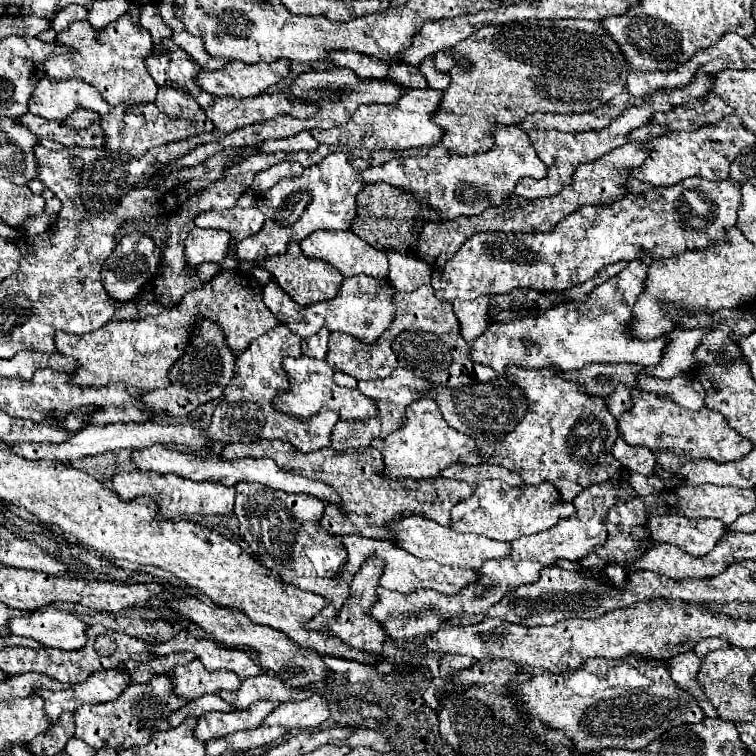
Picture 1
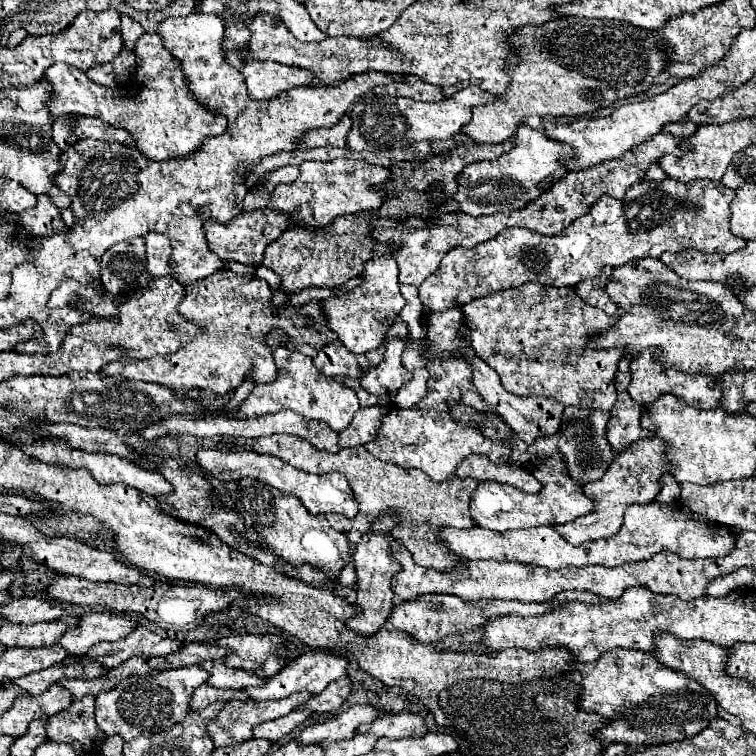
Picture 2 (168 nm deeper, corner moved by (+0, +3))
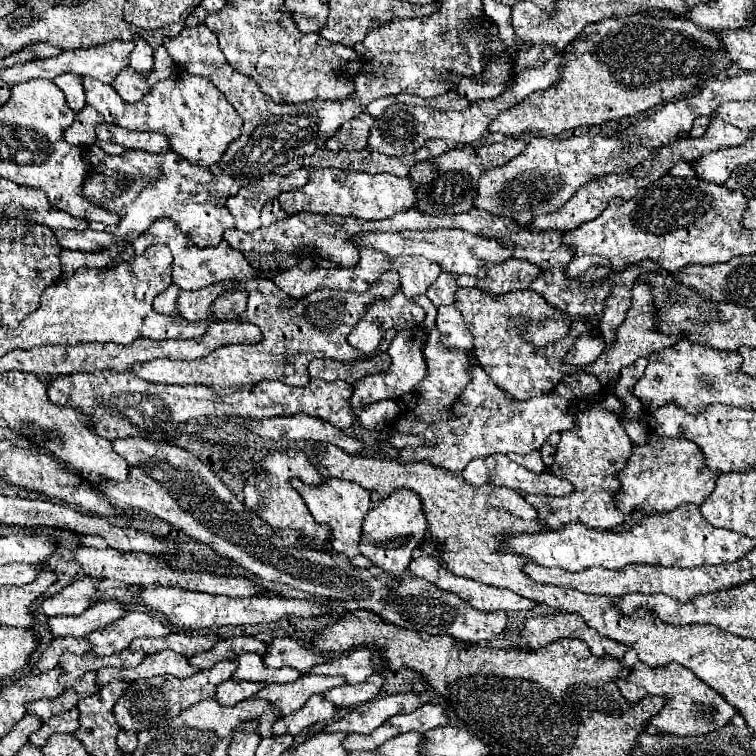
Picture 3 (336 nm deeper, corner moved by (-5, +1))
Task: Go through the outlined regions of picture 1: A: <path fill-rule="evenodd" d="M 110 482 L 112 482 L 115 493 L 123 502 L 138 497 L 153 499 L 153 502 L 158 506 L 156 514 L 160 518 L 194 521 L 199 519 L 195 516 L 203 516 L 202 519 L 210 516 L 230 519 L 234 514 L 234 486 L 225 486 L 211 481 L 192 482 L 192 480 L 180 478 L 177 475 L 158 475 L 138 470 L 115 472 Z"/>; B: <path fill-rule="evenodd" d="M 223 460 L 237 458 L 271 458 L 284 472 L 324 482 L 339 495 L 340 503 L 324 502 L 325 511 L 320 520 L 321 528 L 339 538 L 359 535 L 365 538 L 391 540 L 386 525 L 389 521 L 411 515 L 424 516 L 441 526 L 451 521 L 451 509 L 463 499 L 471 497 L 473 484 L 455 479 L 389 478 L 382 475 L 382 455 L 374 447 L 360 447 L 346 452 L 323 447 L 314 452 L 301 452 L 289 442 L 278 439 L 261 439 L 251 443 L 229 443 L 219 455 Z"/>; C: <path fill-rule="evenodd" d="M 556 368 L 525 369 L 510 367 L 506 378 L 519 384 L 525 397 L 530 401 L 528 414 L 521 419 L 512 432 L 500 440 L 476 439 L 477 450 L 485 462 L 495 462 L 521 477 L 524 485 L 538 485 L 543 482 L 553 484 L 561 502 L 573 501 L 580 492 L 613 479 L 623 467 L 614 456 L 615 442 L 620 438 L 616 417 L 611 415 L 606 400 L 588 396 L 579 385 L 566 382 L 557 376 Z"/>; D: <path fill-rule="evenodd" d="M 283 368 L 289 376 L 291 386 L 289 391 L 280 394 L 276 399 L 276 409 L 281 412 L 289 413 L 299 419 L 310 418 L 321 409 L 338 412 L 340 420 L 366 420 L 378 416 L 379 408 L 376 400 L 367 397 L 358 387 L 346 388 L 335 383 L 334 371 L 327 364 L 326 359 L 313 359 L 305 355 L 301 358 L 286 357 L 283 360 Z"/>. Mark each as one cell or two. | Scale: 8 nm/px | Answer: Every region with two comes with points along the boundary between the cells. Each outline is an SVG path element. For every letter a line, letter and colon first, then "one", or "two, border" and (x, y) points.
A: one
B: one
C: one
D: one

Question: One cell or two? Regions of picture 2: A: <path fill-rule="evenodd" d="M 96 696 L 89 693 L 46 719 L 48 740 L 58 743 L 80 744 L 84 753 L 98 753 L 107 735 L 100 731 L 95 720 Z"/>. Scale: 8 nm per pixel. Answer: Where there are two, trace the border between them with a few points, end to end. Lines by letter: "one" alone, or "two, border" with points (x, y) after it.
A: one

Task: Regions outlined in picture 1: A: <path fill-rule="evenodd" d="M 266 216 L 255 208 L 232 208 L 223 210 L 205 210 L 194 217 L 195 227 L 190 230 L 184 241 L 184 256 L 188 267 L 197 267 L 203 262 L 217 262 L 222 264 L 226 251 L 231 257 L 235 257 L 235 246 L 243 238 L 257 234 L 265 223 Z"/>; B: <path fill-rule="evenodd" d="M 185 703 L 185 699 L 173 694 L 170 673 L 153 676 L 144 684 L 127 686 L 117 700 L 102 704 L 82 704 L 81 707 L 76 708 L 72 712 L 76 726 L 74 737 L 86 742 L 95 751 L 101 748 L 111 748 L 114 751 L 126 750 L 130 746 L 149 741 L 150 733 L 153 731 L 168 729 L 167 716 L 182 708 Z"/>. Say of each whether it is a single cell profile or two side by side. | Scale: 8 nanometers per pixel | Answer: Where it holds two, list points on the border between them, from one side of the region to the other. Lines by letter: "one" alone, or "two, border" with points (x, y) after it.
A: two, border (195, 227), (217, 227), (224, 229), (230, 235), (227, 251)
B: one

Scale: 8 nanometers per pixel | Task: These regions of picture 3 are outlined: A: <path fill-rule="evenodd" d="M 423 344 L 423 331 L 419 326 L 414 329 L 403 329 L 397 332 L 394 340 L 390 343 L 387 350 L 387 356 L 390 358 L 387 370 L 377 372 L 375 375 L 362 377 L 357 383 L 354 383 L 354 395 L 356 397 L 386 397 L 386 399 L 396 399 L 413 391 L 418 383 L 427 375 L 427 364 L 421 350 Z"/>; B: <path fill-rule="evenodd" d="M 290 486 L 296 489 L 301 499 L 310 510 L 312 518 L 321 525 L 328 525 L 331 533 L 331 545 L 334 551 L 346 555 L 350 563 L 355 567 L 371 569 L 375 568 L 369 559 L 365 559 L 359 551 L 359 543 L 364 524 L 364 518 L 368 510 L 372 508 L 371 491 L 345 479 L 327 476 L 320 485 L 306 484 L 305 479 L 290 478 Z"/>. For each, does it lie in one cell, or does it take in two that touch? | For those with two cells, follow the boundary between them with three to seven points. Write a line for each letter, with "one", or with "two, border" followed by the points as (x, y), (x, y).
A: one
B: one

